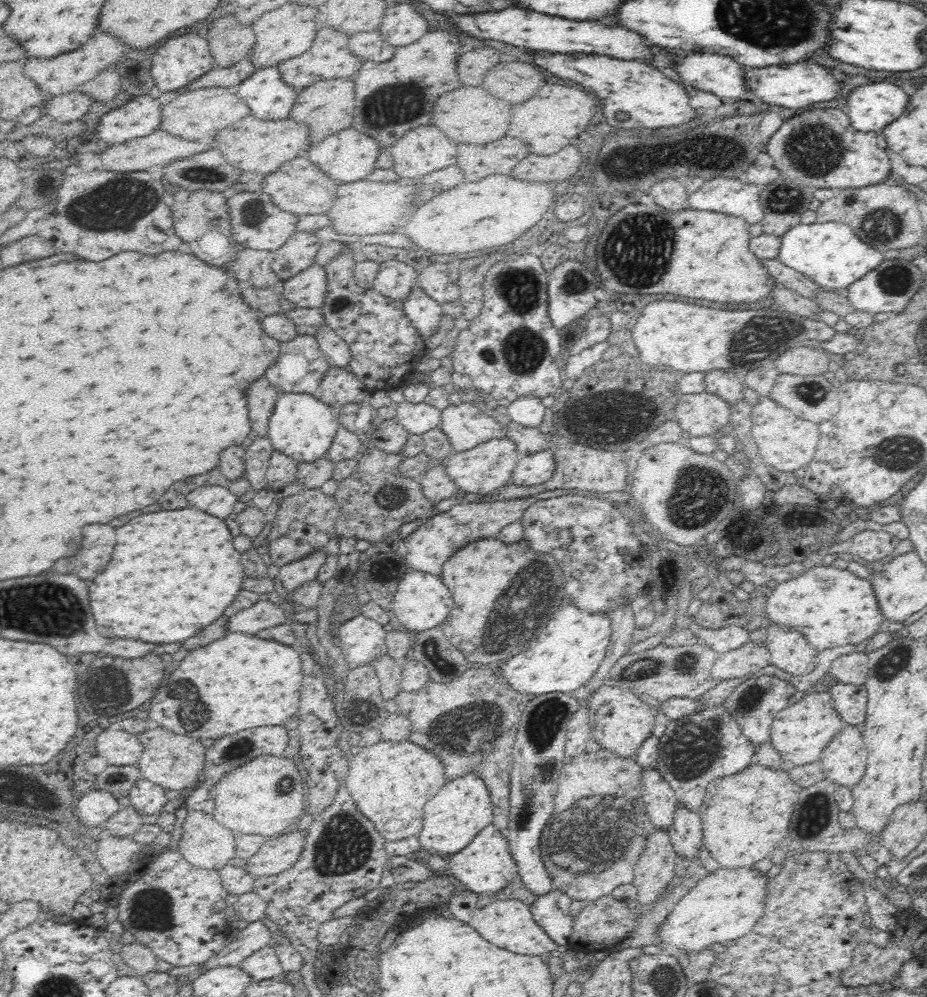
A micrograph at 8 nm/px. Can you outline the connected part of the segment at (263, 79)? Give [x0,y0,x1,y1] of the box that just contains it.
[238,68,296,120]

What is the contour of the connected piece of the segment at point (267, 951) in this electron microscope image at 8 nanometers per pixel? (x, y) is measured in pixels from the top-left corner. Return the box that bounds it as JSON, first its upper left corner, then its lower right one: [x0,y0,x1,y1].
[239,945,284,981]

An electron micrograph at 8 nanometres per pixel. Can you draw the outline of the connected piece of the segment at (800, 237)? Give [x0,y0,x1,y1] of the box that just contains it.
[779,219,885,292]

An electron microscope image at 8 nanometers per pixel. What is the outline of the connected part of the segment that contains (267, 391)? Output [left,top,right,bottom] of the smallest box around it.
[246,378,280,436]

